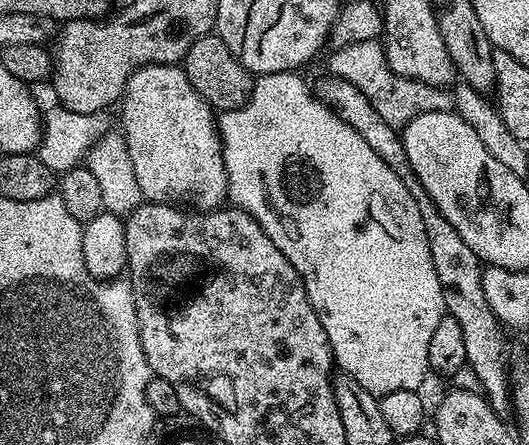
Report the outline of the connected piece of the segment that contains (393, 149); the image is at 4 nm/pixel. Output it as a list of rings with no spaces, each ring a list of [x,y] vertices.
[[[327,78],[321,81],[320,88],[315,88],[316,98],[330,107],[335,115],[342,117],[342,121],[349,123],[370,145],[370,149],[374,149],[374,153],[378,153],[378,157],[382,157],[382,161],[386,161],[386,165],[394,169],[396,176],[406,185],[412,202],[418,205],[418,213],[422,213],[422,226],[426,229],[426,241],[430,241],[430,261],[434,261],[434,273],[438,273],[438,281],[442,285],[445,312],[452,315],[462,329],[468,358],[467,366],[476,374],[479,390],[488,404],[497,415],[507,416],[512,411],[508,343],[504,340],[505,328],[492,308],[490,291],[486,286],[485,268],[474,249],[470,249],[470,245],[462,241],[458,229],[454,229],[454,225],[450,225],[450,221],[442,217],[434,201],[430,201],[426,189],[422,189],[422,185],[414,177],[410,161],[406,161],[403,138],[398,134],[397,128],[386,125],[386,121],[378,117],[374,105],[370,105],[368,98],[358,89],[354,89],[354,85],[350,85],[345,79]]]

